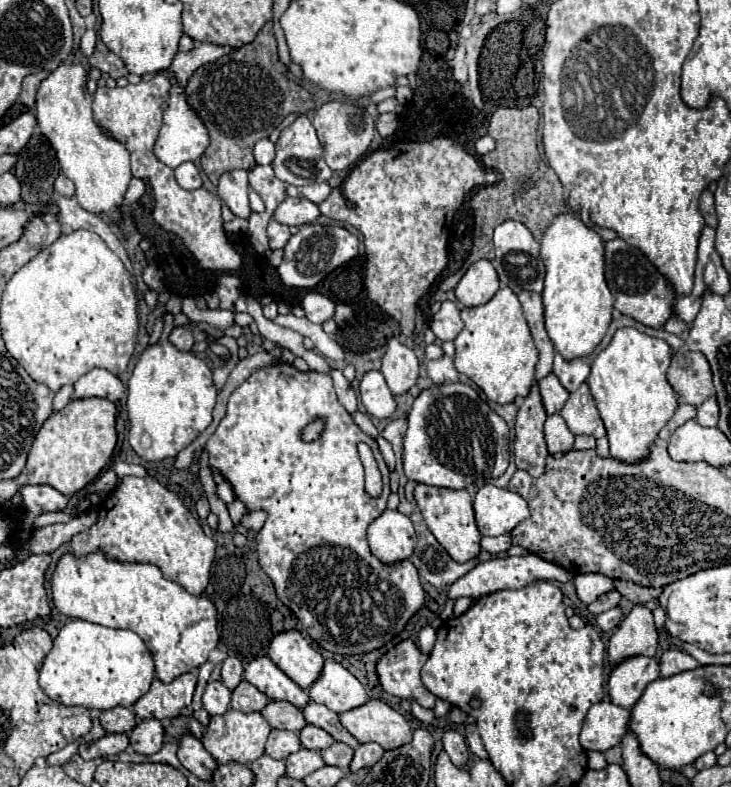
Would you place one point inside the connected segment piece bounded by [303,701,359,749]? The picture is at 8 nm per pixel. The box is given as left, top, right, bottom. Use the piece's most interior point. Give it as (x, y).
(316, 714)

